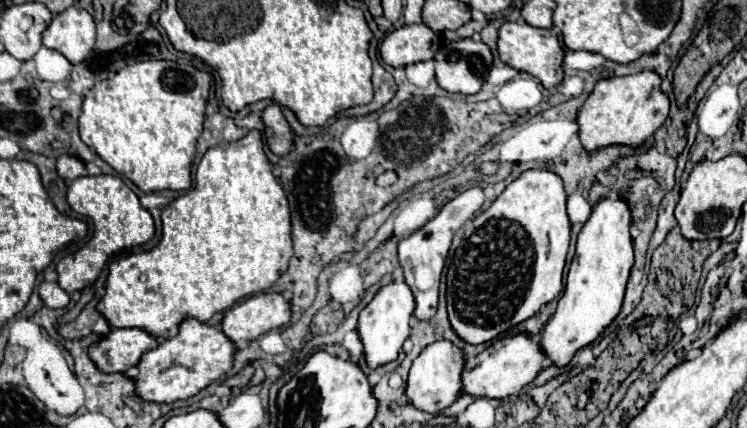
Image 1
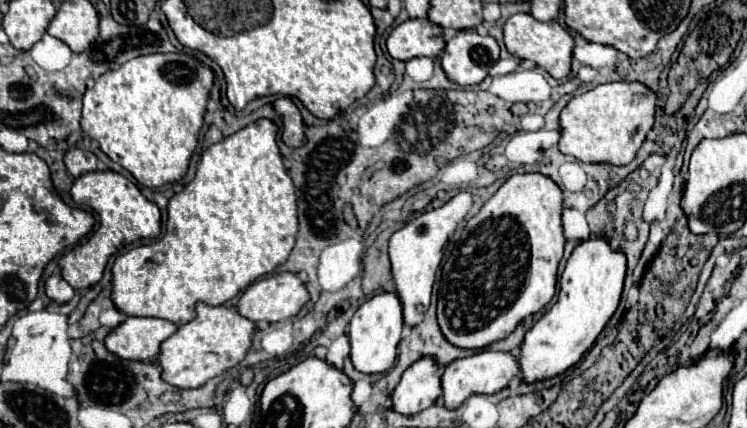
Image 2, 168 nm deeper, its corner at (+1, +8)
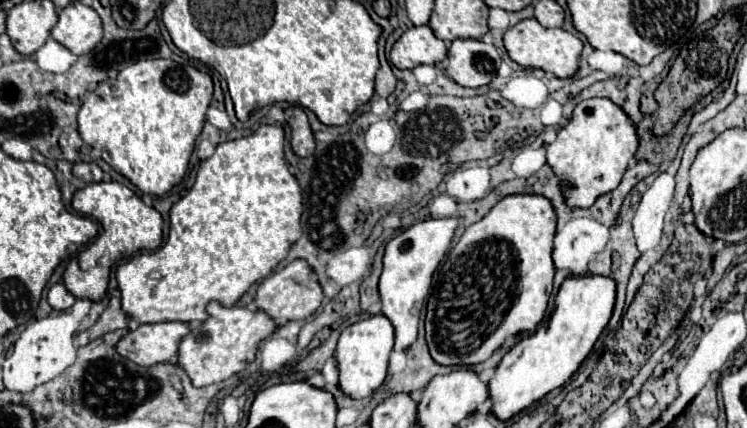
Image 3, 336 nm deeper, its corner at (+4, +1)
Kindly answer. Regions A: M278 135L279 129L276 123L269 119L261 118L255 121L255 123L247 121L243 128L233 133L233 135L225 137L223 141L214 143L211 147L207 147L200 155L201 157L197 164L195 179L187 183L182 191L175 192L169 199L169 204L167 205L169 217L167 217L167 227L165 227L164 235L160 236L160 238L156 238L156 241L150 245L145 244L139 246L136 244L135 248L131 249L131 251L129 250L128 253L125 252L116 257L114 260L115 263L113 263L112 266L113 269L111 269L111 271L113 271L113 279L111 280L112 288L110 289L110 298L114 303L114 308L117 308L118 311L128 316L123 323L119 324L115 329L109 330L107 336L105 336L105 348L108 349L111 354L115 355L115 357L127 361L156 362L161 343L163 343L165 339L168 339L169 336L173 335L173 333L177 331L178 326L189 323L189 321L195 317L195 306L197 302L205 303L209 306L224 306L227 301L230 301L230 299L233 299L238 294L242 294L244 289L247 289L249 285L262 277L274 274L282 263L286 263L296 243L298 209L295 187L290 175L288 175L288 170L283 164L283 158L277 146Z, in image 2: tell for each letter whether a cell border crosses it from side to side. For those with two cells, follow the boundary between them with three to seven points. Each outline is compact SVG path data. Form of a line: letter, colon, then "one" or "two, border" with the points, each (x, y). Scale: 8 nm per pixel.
A: two, border (128, 316), (155, 316), (169, 320), (177, 326)

